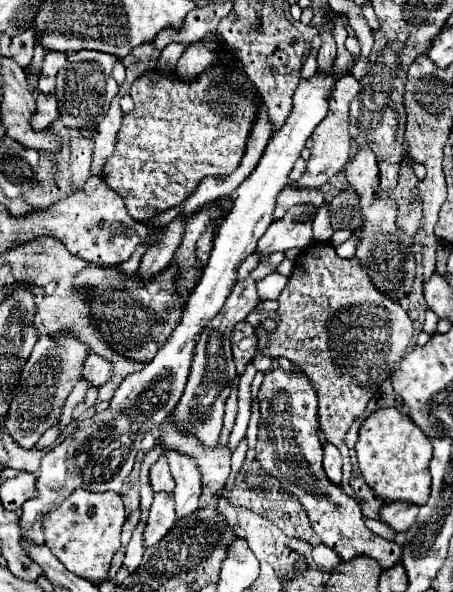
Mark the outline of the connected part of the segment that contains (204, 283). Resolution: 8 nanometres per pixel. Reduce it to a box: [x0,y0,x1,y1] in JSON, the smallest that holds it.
[20,73,334,545]

